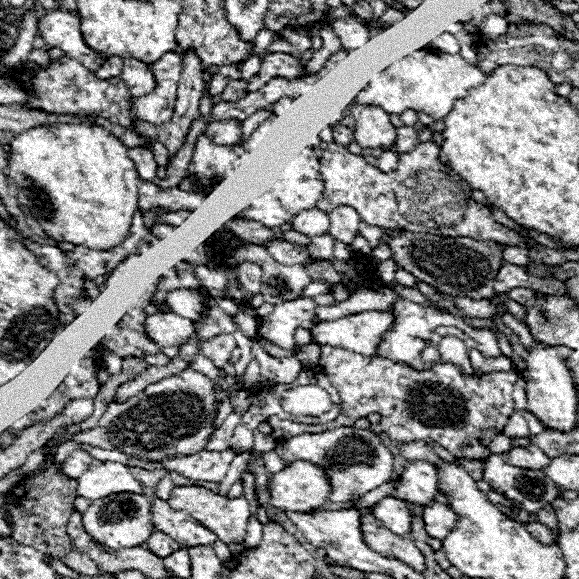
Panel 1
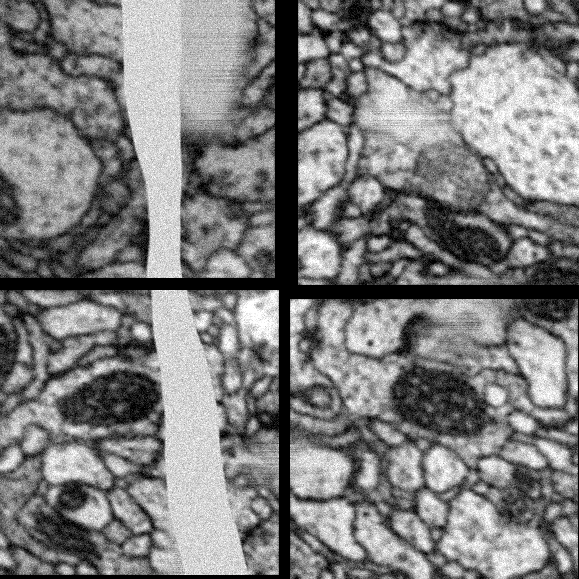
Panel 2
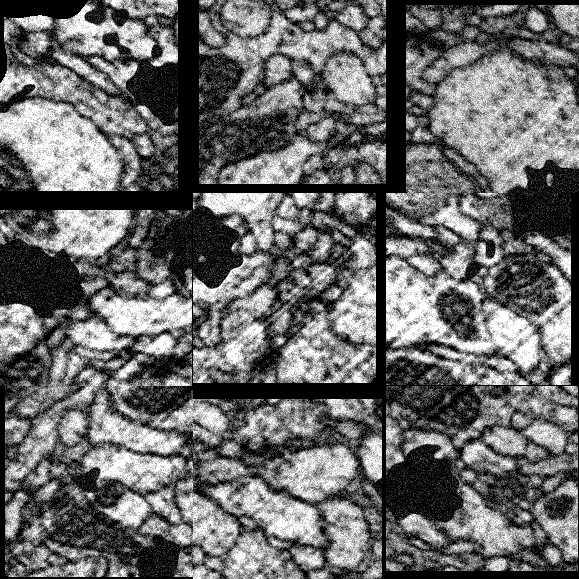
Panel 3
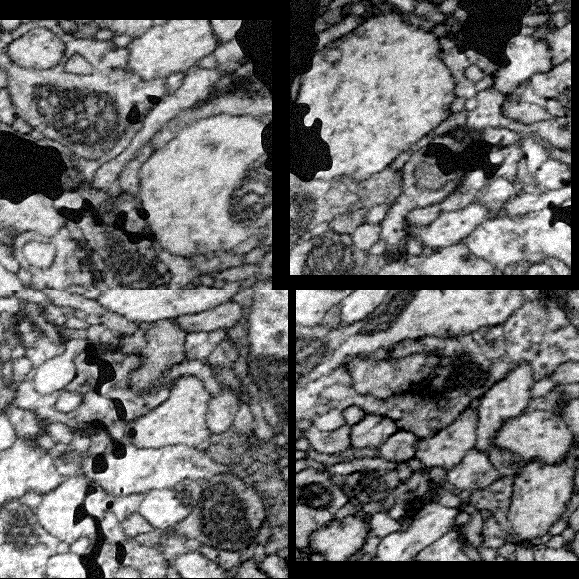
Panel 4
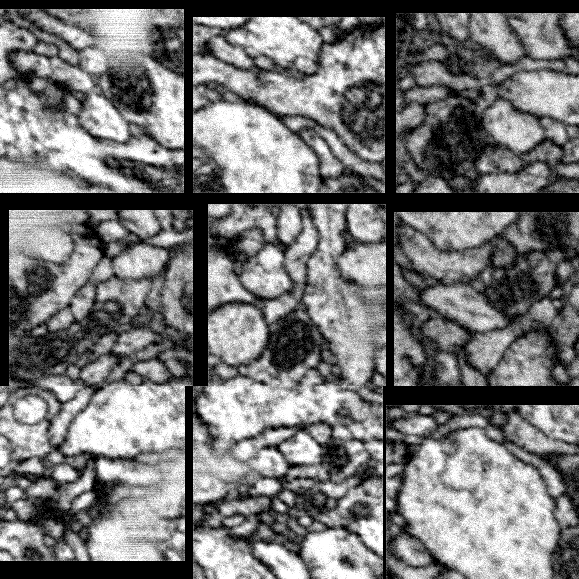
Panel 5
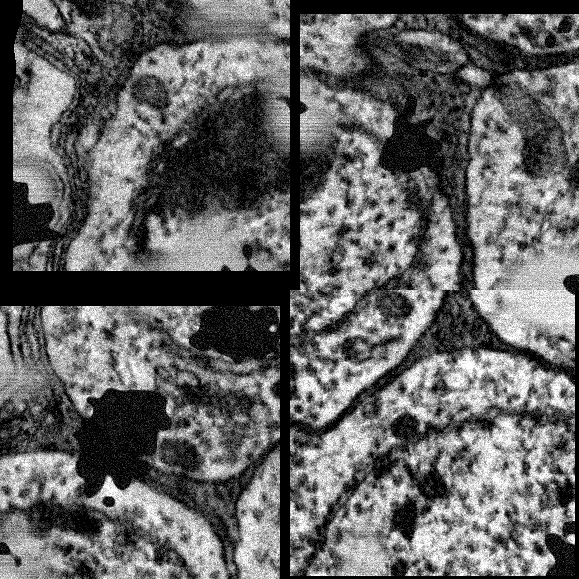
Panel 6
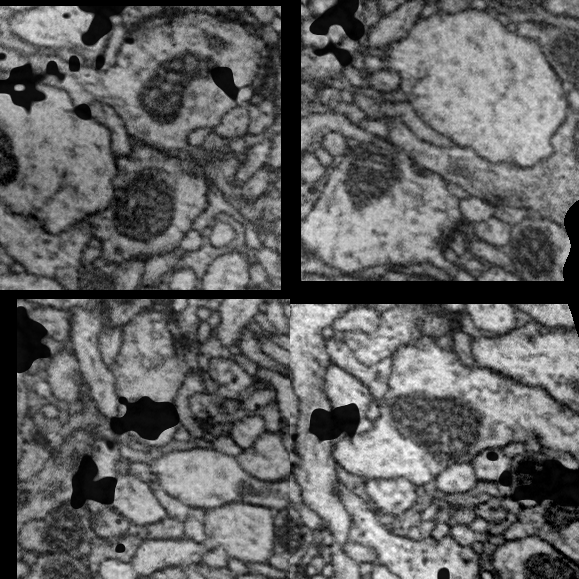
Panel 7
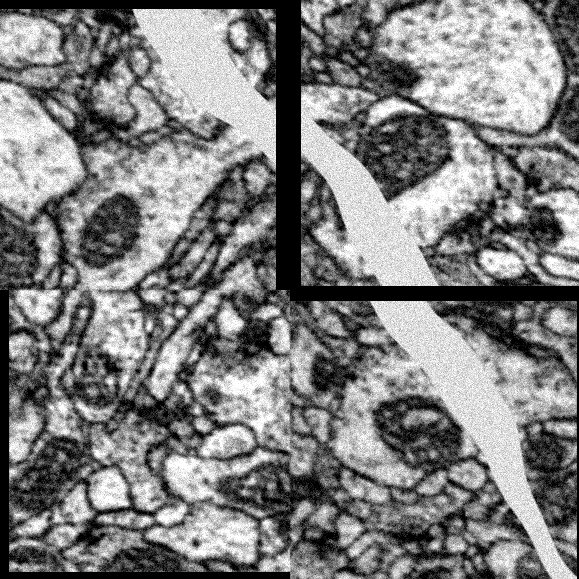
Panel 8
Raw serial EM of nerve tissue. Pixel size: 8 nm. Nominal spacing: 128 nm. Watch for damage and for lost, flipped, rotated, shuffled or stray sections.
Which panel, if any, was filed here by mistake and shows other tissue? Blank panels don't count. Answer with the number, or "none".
6

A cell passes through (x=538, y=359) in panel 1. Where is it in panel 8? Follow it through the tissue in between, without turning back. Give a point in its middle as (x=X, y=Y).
(x=504, y=266)

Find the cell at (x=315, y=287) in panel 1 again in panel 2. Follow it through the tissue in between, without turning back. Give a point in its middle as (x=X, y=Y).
(x=473, y=237)

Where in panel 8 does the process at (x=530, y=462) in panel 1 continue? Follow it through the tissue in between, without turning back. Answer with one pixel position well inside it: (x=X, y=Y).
(x=470, y=475)

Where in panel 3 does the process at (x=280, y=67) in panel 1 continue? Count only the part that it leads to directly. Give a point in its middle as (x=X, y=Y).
(x=277, y=70)

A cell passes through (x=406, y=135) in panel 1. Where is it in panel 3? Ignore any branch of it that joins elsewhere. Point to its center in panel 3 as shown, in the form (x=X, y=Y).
(x=368, y=114)

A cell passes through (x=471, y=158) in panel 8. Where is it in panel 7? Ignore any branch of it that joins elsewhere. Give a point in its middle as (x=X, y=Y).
(x=379, y=209)

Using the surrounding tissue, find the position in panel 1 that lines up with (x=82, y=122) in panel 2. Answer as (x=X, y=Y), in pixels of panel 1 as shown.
(x=115, y=122)

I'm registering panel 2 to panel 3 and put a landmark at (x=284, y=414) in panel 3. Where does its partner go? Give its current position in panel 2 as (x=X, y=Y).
(x=304, y=408)

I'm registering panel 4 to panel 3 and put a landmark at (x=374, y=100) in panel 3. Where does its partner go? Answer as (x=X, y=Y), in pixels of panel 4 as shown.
(x=490, y=95)

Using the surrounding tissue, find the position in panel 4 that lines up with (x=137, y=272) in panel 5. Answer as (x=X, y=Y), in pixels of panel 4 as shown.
(x=538, y=47)

